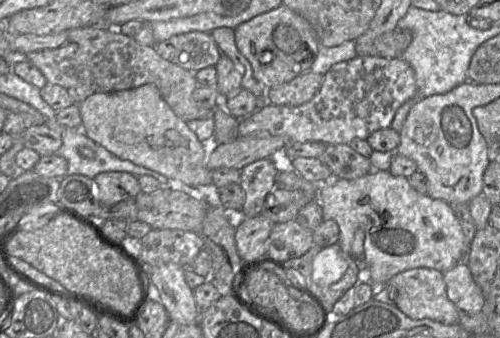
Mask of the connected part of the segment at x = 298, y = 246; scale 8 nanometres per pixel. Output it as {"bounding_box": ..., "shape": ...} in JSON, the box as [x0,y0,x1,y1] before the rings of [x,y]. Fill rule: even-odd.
{"bounding_box":[264,220,315,262],"shape":[[[296,220],[275,223],[267,241],[264,257],[284,262],[304,255],[315,243],[313,231],[303,228]]]}

